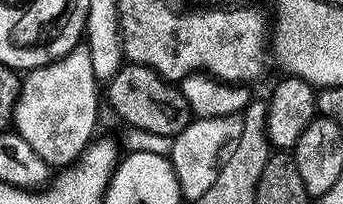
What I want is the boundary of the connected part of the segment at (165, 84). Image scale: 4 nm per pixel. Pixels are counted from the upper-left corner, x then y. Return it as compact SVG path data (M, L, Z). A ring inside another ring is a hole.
M122 63L112 79L107 82L109 104L113 112L125 124L138 128L141 132L150 132L153 136L178 136L191 119L189 103L185 101L180 87L176 83L164 80L158 72L142 64Z

